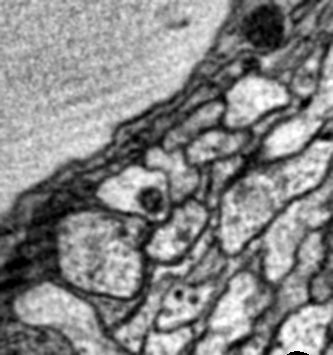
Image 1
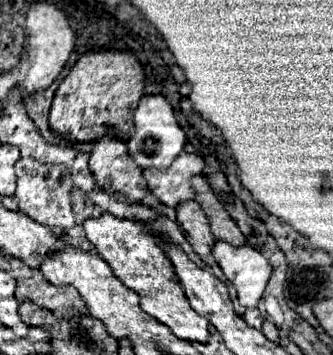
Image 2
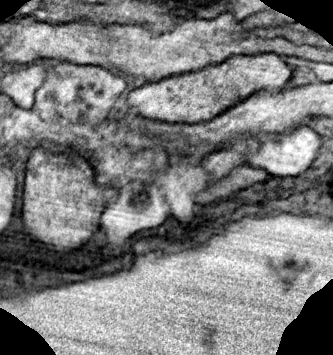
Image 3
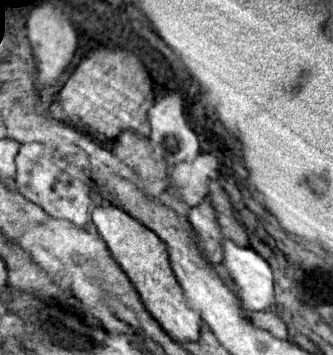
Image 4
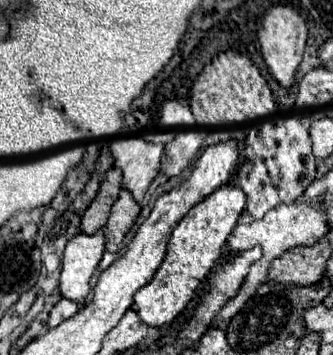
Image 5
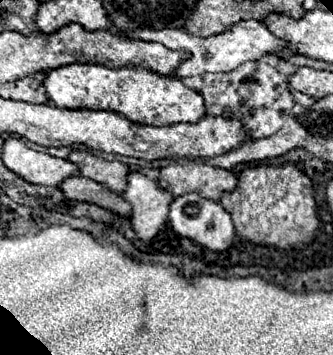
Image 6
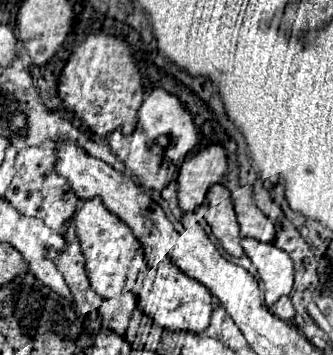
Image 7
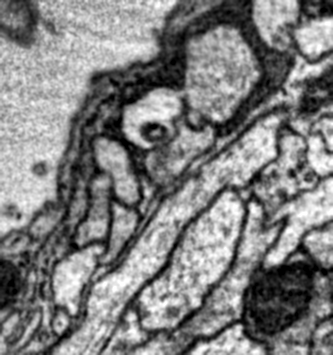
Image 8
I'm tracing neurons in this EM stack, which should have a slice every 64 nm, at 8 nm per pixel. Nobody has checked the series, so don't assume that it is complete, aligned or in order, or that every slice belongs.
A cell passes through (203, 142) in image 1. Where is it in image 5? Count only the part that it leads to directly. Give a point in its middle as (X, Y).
(125, 211)

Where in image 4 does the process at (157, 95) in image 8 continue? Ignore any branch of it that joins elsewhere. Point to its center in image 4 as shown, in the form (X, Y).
(174, 142)

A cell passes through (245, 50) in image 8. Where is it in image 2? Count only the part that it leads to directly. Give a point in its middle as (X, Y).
(100, 96)

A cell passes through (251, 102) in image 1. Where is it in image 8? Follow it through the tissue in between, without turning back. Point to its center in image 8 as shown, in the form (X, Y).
(69, 276)

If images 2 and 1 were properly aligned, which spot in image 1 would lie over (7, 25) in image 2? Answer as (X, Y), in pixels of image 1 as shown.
(32, 344)

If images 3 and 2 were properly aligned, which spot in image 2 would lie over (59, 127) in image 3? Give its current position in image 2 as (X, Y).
(52, 151)

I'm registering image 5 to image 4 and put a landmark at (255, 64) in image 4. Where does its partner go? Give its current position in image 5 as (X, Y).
(79, 75)

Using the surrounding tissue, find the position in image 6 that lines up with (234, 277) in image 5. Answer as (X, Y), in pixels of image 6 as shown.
(146, 50)

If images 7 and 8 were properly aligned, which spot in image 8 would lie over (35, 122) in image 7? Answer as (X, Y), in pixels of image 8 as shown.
(288, 111)

